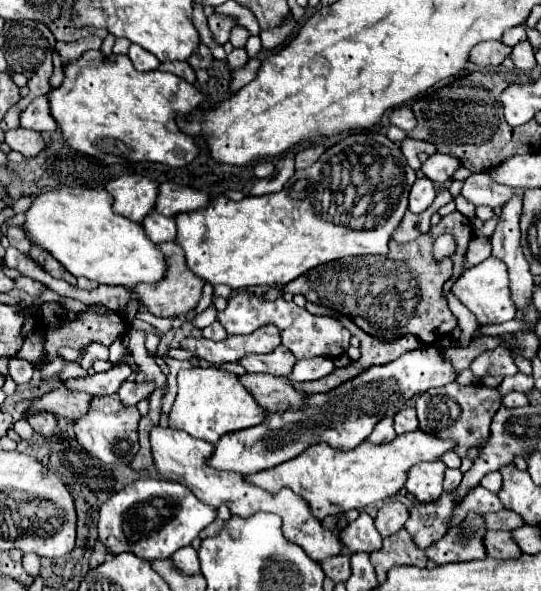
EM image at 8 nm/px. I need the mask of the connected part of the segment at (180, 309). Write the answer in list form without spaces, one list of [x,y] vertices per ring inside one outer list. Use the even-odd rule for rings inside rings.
[[[158,243],[158,249],[162,251],[164,259],[166,259],[166,275],[164,279],[160,279],[158,283],[138,283],[134,287],[138,299],[142,301],[142,305],[148,309],[148,313],[152,313],[154,317],[178,317],[182,313],[190,313],[200,297],[202,297],[202,287],[204,281],[200,277],[196,277],[184,261],[184,251],[176,245],[176,243]]]

